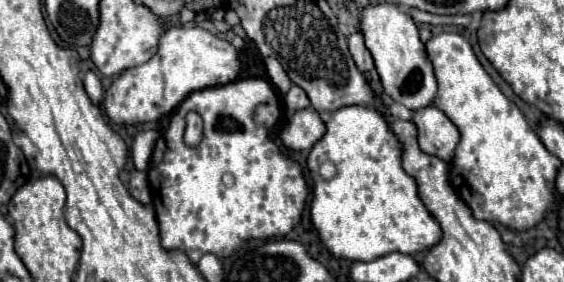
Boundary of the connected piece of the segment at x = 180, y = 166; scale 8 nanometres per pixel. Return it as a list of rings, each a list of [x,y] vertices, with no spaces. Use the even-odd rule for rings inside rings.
[[[239,79],[239,81],[233,81],[229,85],[223,85],[223,87],[217,87],[217,89],[203,89],[203,91],[193,91],[181,105],[179,105],[176,111],[173,113],[169,126],[160,133],[157,143],[155,143],[155,149],[153,149],[153,159],[151,159],[151,171],[149,171],[149,187],[153,187],[153,207],[155,207],[155,213],[157,213],[157,221],[159,221],[159,229],[161,229],[161,245],[165,249],[179,249],[183,251],[191,263],[195,265],[201,255],[205,253],[215,253],[217,257],[227,257],[231,255],[235,249],[239,249],[247,239],[267,239],[267,237],[275,237],[275,235],[287,235],[295,223],[299,223],[301,219],[301,211],[303,211],[303,205],[305,205],[305,199],[307,199],[307,183],[303,179],[303,173],[301,173],[301,167],[287,159],[285,155],[281,155],[279,147],[269,139],[267,135],[267,127],[265,125],[259,125],[255,121],[255,111],[259,105],[267,103],[267,101],[275,101],[275,91],[273,87],[269,85],[269,81],[265,79]],[[189,111],[195,111],[201,115],[203,119],[203,139],[197,147],[189,147],[185,145],[183,141],[183,133],[185,133],[185,117]],[[221,119],[235,119],[239,121],[237,123],[237,129],[235,131],[225,131],[221,129]],[[225,177],[233,177],[233,183],[225,181]]]

